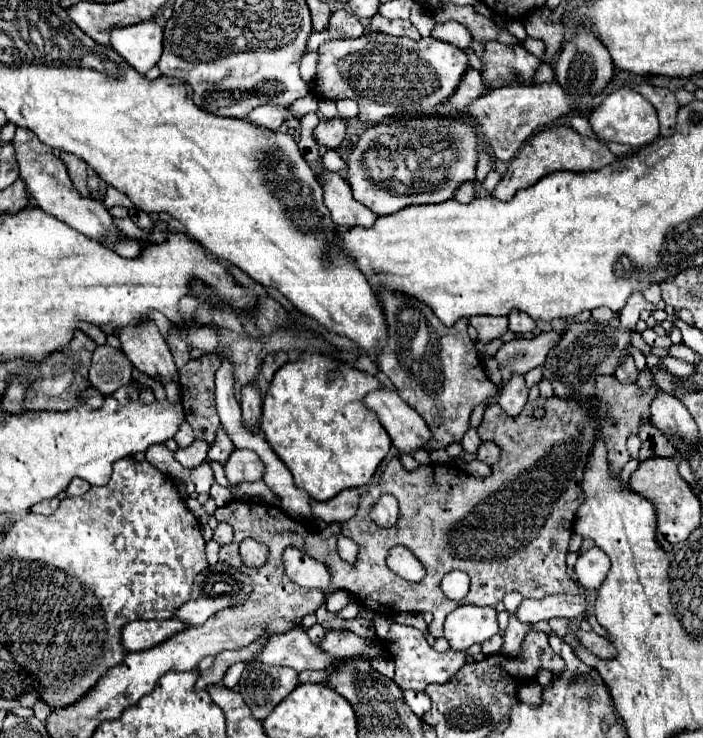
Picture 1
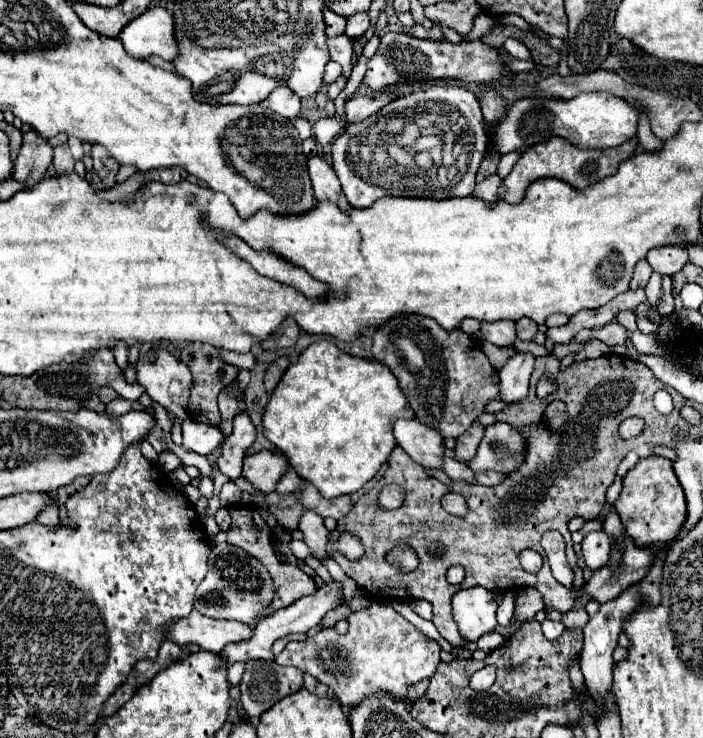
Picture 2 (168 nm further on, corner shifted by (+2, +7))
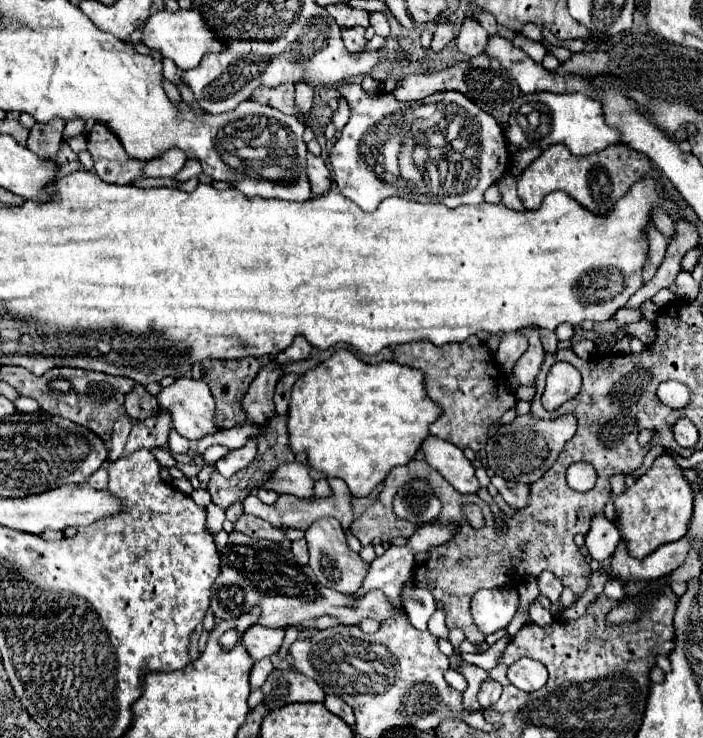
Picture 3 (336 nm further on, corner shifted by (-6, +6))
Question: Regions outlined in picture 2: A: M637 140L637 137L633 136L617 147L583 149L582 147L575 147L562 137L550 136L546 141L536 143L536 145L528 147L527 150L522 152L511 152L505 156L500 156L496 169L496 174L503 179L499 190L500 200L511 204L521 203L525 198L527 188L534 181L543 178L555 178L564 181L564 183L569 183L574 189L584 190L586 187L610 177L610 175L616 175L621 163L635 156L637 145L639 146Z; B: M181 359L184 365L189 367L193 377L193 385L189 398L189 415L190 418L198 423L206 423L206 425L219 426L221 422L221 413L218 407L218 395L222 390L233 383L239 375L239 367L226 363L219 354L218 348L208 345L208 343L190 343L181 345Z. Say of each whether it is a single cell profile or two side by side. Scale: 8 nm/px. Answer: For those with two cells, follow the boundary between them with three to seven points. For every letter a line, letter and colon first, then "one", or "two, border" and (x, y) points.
A: two, border (522, 152), (513, 166), (504, 179)
B: one

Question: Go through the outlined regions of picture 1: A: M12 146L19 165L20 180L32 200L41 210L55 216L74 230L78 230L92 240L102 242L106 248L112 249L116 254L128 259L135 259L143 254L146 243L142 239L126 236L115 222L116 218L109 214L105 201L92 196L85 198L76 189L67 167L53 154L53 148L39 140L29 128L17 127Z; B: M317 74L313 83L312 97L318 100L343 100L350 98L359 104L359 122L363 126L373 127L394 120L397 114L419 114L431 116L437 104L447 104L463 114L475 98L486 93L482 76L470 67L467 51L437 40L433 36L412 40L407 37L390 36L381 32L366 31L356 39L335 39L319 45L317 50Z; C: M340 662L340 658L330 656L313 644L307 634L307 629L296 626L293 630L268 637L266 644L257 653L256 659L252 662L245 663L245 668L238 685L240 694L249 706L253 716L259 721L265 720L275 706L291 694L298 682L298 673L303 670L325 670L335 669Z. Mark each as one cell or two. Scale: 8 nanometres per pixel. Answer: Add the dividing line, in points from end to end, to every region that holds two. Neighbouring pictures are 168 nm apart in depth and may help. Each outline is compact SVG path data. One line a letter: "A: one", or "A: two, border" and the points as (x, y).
A: one
B: two, border (469, 66), (458, 84), (447, 101)
C: two, border (256, 659), (269, 665), (291, 667), (298, 672)

